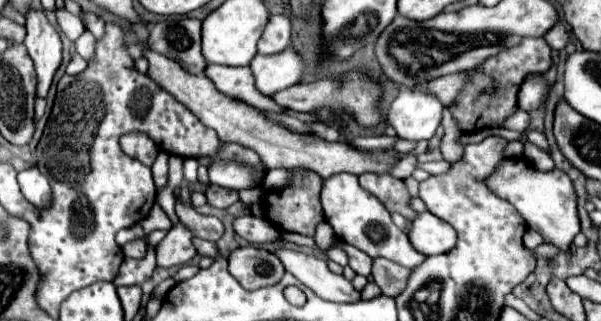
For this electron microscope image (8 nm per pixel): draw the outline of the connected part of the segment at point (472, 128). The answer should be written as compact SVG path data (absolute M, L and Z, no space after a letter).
M523 38L523 42L511 50L501 52L499 56L489 58L479 68L469 72L469 82L461 90L461 94L455 98L457 108L453 110L453 116L459 122L461 132L477 132L485 126L501 124L507 116L515 112L517 106L517 92L521 82L531 72L547 72L551 66L551 48L543 38Z

